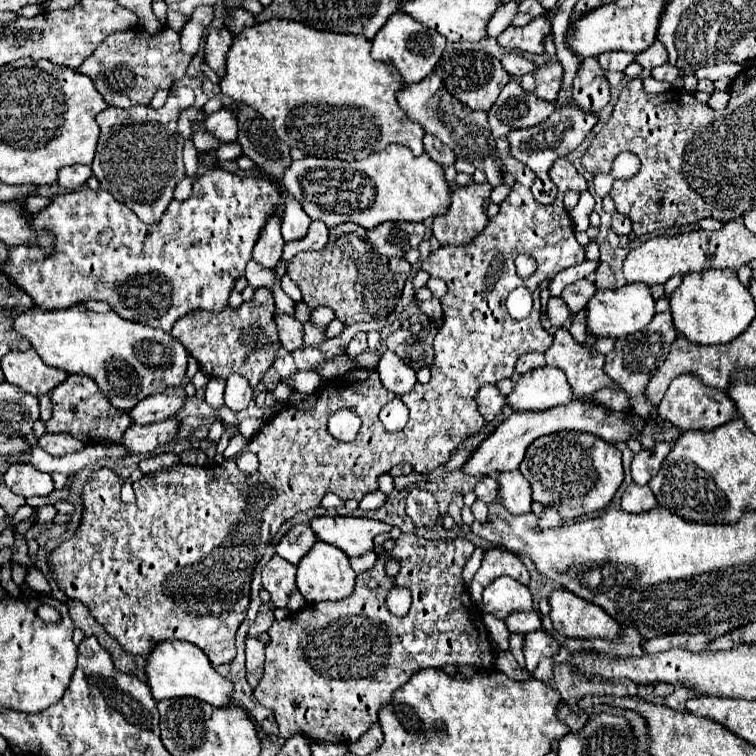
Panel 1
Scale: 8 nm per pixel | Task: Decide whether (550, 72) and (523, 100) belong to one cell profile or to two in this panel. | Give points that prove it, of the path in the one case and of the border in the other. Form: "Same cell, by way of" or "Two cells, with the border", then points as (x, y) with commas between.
Two cells, with the border (519, 80), (523, 89), (526, 89), (529, 93), (536, 95), (539, 99), (543, 99), (543, 101), (554, 102)

